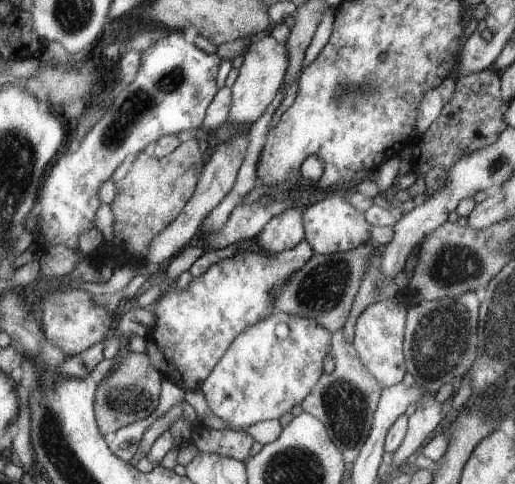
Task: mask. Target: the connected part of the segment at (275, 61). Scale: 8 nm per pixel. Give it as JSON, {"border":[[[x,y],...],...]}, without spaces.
{"border":[[[271,34],[265,35],[259,41],[249,43],[243,55],[239,75],[233,87],[231,87],[232,101],[227,117],[229,123],[237,125],[237,127],[252,126],[257,119],[266,113],[269,104],[273,103],[274,98],[285,85],[290,67],[289,51],[286,44],[277,41]]]}

